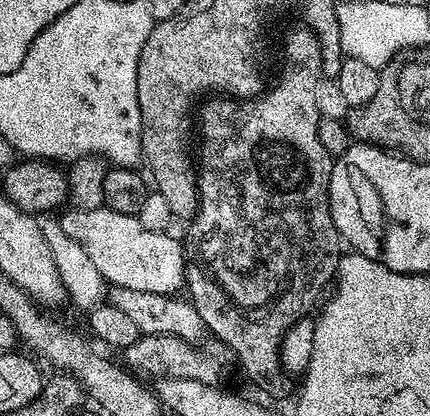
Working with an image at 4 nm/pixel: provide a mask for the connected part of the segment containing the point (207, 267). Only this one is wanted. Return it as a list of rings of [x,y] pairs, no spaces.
[[[297,26],[297,29],[291,31],[285,38],[285,65],[281,68],[281,81],[274,88],[269,88],[266,92],[264,89],[252,98],[213,98],[210,99],[213,101],[201,112],[201,164],[199,160],[197,213],[188,221],[189,233],[183,236],[187,299],[195,306],[208,335],[223,342],[233,351],[236,367],[238,369],[241,367],[247,379],[254,380],[263,391],[270,392],[273,396],[283,395],[291,381],[281,367],[282,336],[297,320],[310,315],[309,307],[317,299],[318,301],[322,299],[321,291],[325,287],[326,289],[330,287],[331,281],[337,275],[337,263],[341,261],[343,255],[341,233],[335,226],[329,209],[329,175],[333,173],[334,157],[329,156],[324,142],[321,141],[321,132],[317,129],[317,123],[322,123],[323,118],[319,114],[319,106],[315,106],[315,86],[322,76],[321,51],[317,36],[308,28]]]

